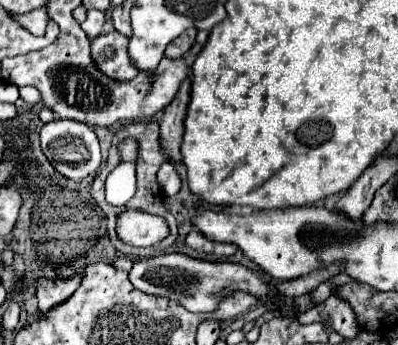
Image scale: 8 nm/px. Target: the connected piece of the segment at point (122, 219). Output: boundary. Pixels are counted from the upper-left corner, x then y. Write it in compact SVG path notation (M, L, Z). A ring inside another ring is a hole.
M121 212L117 216L115 232L119 240L131 246L153 246L169 236L165 218L157 218L145 212Z

